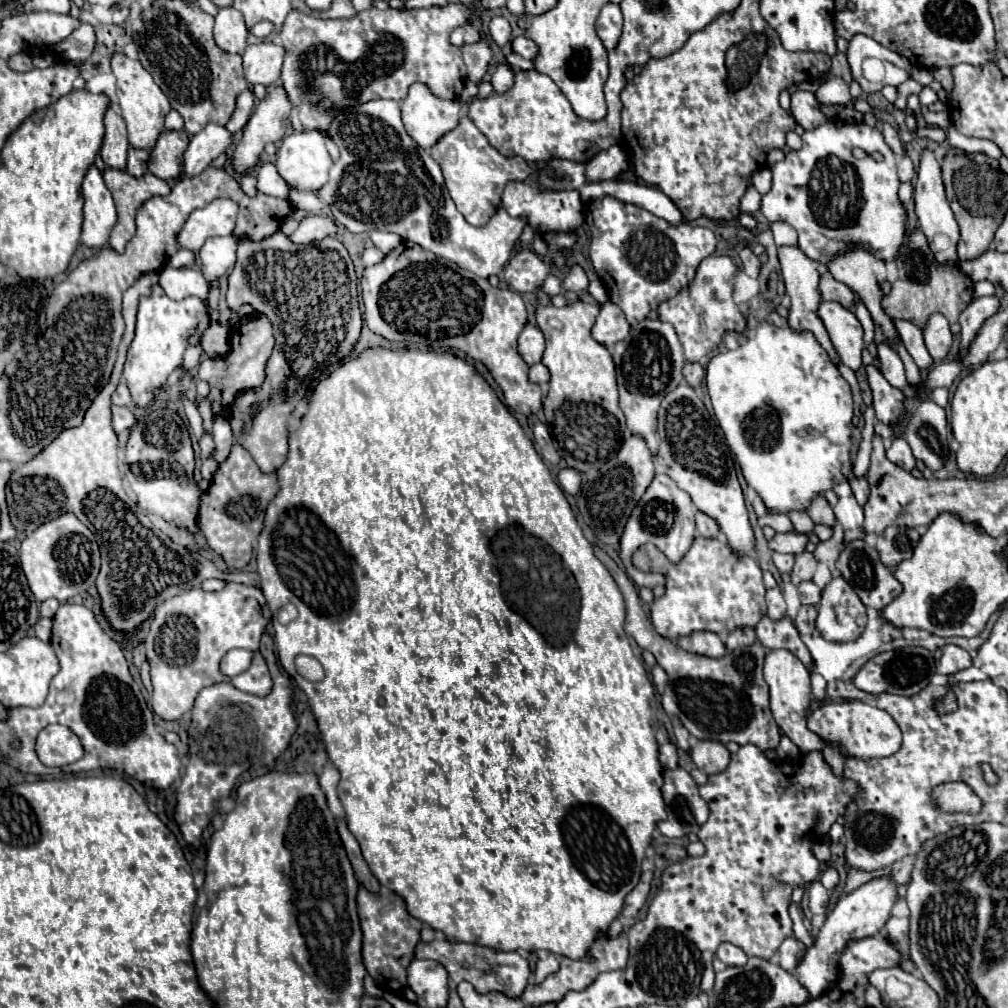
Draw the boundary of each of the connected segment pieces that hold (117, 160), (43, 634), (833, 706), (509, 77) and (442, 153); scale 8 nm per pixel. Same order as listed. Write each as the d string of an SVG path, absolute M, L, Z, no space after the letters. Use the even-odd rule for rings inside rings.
M108 107L104 113L104 143L100 149L100 155L108 167L126 169L126 151L128 151L128 139L126 139L126 123L114 107Z
M40 617L38 623L34 625L34 633L42 641L50 641L50 629L52 629L52 621L50 619L44 619L44 617Z
M824 701L822 705L814 707L808 713L808 729L814 731L822 741L826 741L830 747L842 753L844 759L856 757L856 759L882 759L894 755L902 747L902 733L896 721L882 709L862 703L862 701Z
M498 65L496 73L492 77L492 85L494 85L494 91L498 91L498 93L508 91L514 85L514 69L510 65Z
M464 115L458 123L456 129L452 129L450 133L446 133L444 137L438 139L436 145L430 147L430 155L440 163L442 171L444 171L444 179L446 179L446 187L458 207L458 211L464 215L464 219L470 223L470 225L486 225L490 221L490 217L498 211L498 207L502 205L502 193L504 193L504 187L506 183L510 181L526 181L536 169L526 163L524 159L520 157L504 157L500 155L486 139L486 135Z

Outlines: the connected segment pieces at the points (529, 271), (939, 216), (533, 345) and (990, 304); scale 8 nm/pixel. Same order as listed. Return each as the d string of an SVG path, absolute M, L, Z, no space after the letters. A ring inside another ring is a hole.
M524 247L514 253L514 257L504 267L504 277L510 287L518 293L536 293L550 275L550 265L536 255L532 249Z
M922 149L918 177L916 177L916 185L914 185L914 199L916 199L916 215L920 219L920 229L928 237L928 243L930 243L932 253L936 255L936 261L938 263L958 263L958 257L956 257L956 243L960 239L958 223L954 219L954 213L952 213L946 193L944 193L940 161L936 161L936 153L930 149Z
M526 325L520 333L520 355L528 359L530 365L538 363L544 353L544 335L538 325Z
M996 295L990 297L978 297L974 299L960 315L960 325L962 325L962 343L960 349L966 349L970 345L970 341L976 337L978 329L982 327L982 323L992 317L1000 307L1000 299Z

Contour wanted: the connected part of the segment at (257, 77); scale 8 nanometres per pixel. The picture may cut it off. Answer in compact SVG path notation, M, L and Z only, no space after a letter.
M262 41L256 45L248 45L244 53L244 75L246 81L256 85L274 85L280 81L284 47L272 41Z

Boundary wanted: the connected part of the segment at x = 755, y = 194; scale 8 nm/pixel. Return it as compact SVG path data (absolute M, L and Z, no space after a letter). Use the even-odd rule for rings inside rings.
M749 186L744 196L740 201L740 211L753 213L760 209L761 194L755 189L754 186Z

